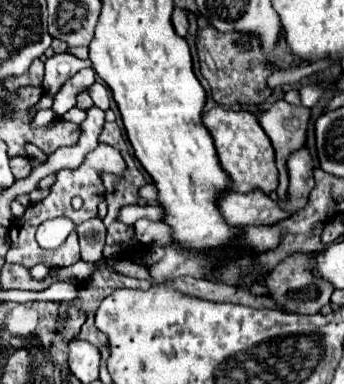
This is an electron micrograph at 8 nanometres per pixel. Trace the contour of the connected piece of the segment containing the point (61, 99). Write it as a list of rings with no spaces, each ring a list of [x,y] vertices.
[[[86,68],[86,70],[78,72],[76,76],[72,76],[72,78],[60,88],[60,92],[54,96],[54,104],[52,104],[54,114],[56,114],[58,118],[62,118],[64,112],[68,112],[70,108],[74,108],[76,96],[78,96],[88,84],[92,84],[94,78],[96,78],[96,74],[94,74],[92,68]]]

